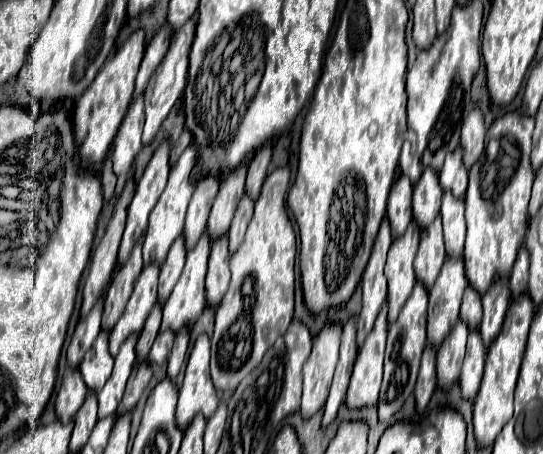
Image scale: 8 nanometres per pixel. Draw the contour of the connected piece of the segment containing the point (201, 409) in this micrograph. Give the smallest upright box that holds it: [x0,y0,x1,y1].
[176,334,220,430]

